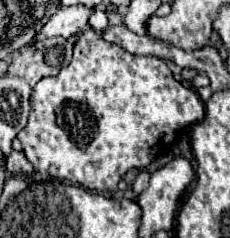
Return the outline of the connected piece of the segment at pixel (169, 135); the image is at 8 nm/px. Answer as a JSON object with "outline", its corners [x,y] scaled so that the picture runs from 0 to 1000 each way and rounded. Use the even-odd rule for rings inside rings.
{"outline":[[[387,118],[335,143],[317,252],[248,319],[178,328],[152,353],[126,521],[74,580],[100,605],[100,647],[170,731],[291,756],[300,773],[343,773],[378,798],[465,807],[509,790],[517,756],[570,706],[630,706],[665,681],[665,647],[683,664],[735,639],[770,563],[796,538],[874,513],[883,487],[891,445],[874,412],[839,378],[796,370],[700,244],[587,235],[526,193],[439,176],[439,143]]]}

